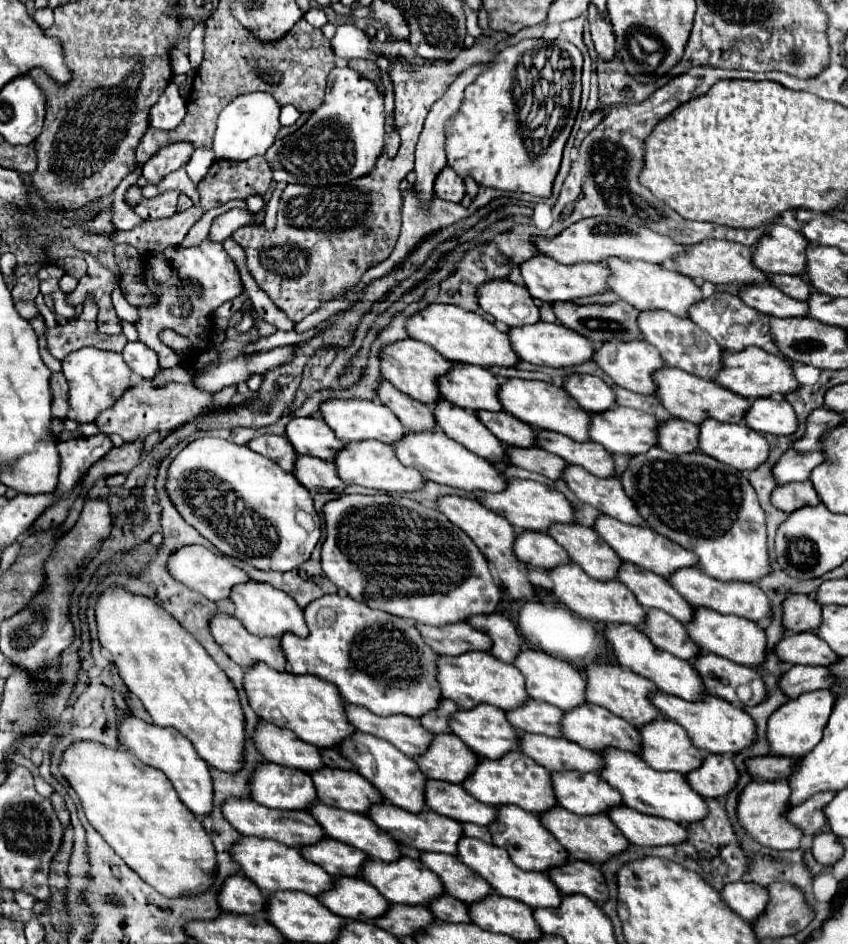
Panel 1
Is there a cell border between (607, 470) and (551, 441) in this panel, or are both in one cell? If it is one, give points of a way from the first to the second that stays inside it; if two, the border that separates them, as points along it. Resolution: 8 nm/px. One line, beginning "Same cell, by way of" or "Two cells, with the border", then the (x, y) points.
Same cell, by way of (578, 458)

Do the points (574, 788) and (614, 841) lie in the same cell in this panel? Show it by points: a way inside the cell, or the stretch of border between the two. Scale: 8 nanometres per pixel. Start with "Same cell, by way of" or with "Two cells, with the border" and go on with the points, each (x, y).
Two cells, with the border (558, 806), (563, 807), (564, 809), (570, 811), (570, 813), (575, 813), (576, 815), (594, 816), (608, 814)

